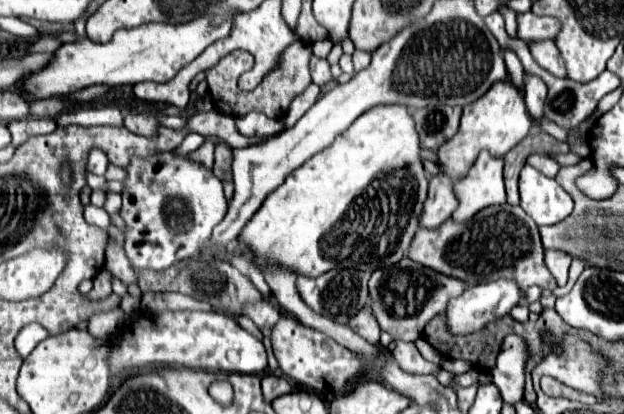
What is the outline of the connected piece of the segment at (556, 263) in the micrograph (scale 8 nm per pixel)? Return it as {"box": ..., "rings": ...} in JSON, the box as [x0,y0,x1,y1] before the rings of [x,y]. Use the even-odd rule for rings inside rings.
{"box":[546,250,574,286],"rings":[[[546,250],[546,266],[558,278],[560,286],[564,286],[566,280],[568,280],[568,268],[570,268],[572,260],[574,260],[574,256],[564,254],[560,250]]]}

